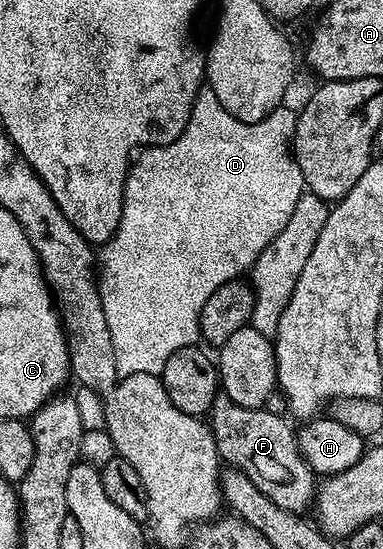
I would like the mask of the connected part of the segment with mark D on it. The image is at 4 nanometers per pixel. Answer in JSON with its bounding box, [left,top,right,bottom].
[95,88,307,375]

